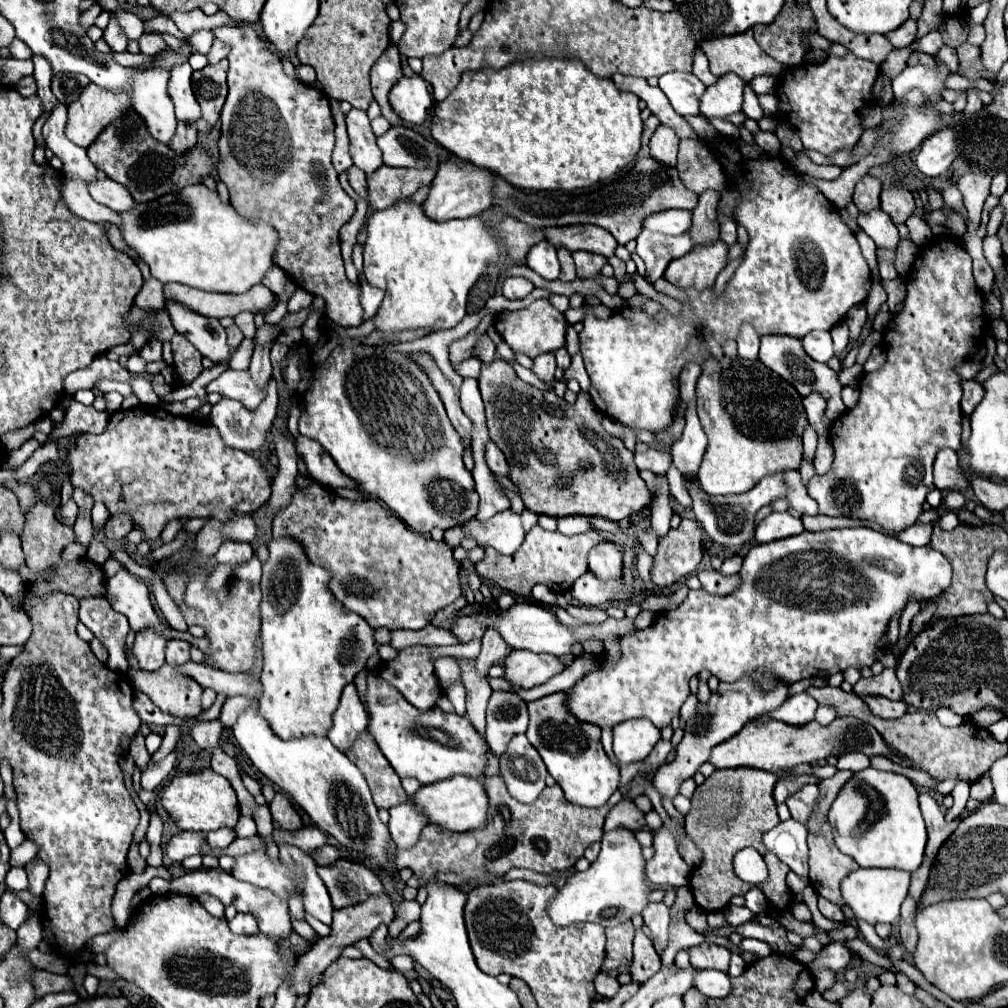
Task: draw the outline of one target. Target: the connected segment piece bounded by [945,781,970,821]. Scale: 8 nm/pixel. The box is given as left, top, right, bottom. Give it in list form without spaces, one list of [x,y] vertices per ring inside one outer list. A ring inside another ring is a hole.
[[[958,781],[951,795],[954,799],[953,806],[947,810],[945,820],[955,820],[965,809],[970,798],[970,784],[964,784],[965,781]]]

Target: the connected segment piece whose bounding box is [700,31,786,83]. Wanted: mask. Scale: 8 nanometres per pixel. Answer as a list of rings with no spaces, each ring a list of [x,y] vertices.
[[[752,31],[740,33],[736,37],[720,37],[720,39],[702,41],[700,49],[706,53],[710,61],[710,71],[716,77],[722,77],[732,71],[740,79],[750,83],[754,77],[760,77],[760,75],[780,77],[786,69],[784,63],[778,63],[776,59],[768,57],[758,47]]]

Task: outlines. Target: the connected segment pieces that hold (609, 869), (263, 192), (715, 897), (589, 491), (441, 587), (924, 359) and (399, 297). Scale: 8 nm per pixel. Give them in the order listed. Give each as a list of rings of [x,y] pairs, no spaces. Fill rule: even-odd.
[[[614,829],[604,833],[602,851],[598,859],[584,873],[574,873],[552,899],[548,913],[556,925],[570,925],[578,921],[592,921],[602,927],[620,925],[632,915],[642,913],[650,903],[652,883],[646,877],[646,859],[634,833],[628,829]]]
[[[218,27],[212,31],[214,39],[230,45],[230,69],[228,69],[228,97],[220,115],[222,137],[218,175],[230,191],[230,203],[236,213],[250,221],[266,221],[278,231],[280,243],[274,253],[274,263],[284,269],[290,279],[314,295],[320,293],[326,301],[328,317],[342,327],[358,327],[364,323],[364,311],[360,305],[360,287],[352,285],[344,275],[340,255],[340,227],[354,215],[356,203],[344,193],[338,183],[338,173],[332,167],[330,155],[336,145],[334,119],[328,97],[316,89],[300,83],[298,79],[284,73],[276,53],[270,51],[268,43],[248,27]]]
[[[737,767],[714,771],[700,787],[696,787],[692,797],[692,809],[686,815],[686,833],[702,849],[702,863],[692,871],[690,887],[696,903],[704,911],[720,911],[730,903],[734,895],[746,895],[752,883],[744,883],[736,873],[732,859],[742,847],[754,847],[768,863],[768,881],[760,883],[758,889],[764,891],[772,907],[786,909],[792,901],[792,893],[786,885],[786,875],[790,867],[782,863],[770,849],[764,847],[764,829],[772,829],[780,823],[774,801],[774,785],[778,777],[774,773],[764,773],[762,769]]]
[[[494,359],[490,365],[482,365],[482,373],[478,377],[480,393],[486,407],[488,431],[490,439],[502,449],[510,465],[510,481],[518,487],[520,497],[528,511],[550,517],[566,517],[566,515],[588,515],[588,517],[604,517],[614,523],[628,519],[632,513],[648,507],[650,491],[640,477],[632,453],[624,447],[624,443],[602,429],[602,413],[592,405],[592,399],[586,391],[578,393],[576,403],[566,403],[562,397],[554,393],[554,389],[536,389],[520,377],[512,365],[502,359]],[[510,435],[520,435],[520,451],[512,449]]]
[[[312,483],[306,489],[298,489],[292,503],[274,517],[272,533],[274,537],[294,537],[300,541],[308,551],[308,559],[332,573],[330,591],[334,597],[346,609],[362,615],[374,629],[424,629],[438,611],[446,609],[462,595],[458,579],[460,565],[454,561],[452,549],[444,541],[426,539],[420,533],[414,533],[376,499],[348,501],[322,485]]]
[[[940,235],[940,237],[934,237],[926,245],[926,249],[918,255],[918,259],[916,259],[916,263],[914,263],[914,267],[912,267],[912,271],[910,271],[910,275],[906,279],[906,287],[908,287],[908,295],[906,295],[906,301],[904,301],[902,311],[884,329],[882,347],[886,351],[886,363],[878,371],[866,373],[862,377],[858,405],[854,409],[846,411],[840,419],[836,419],[830,425],[830,443],[834,447],[834,463],[832,463],[832,469],[826,475],[812,477],[810,483],[808,483],[808,495],[818,503],[822,515],[830,515],[830,517],[852,517],[852,519],[858,517],[862,521],[876,521],[884,529],[888,529],[892,533],[900,533],[906,527],[914,525],[914,521],[922,513],[922,505],[926,501],[926,493],[934,489],[934,483],[932,483],[932,465],[934,465],[936,453],[940,449],[944,449],[944,447],[950,447],[954,451],[960,451],[960,447],[962,447],[962,443],[960,443],[960,431],[962,431],[962,425],[960,425],[962,423],[962,409],[960,409],[962,377],[956,373],[956,367],[966,361],[966,357],[970,355],[970,349],[980,343],[982,335],[988,329],[988,321],[986,321],[986,315],[984,315],[984,295],[976,287],[974,277],[972,277],[972,259],[970,259],[970,255],[952,237]]]
[[[404,197],[384,211],[376,211],[366,221],[366,243],[364,243],[364,275],[370,285],[386,291],[384,301],[376,315],[376,329],[390,337],[394,331],[404,329],[450,329],[462,321],[468,307],[470,289],[486,273],[486,267],[496,263],[502,253],[502,241],[488,221],[480,217],[452,219],[436,223],[426,217],[424,207]]]

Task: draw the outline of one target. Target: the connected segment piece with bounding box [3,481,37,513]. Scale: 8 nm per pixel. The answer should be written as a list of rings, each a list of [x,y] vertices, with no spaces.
[[[8,481],[3,485],[13,491],[18,497],[20,506],[22,507],[22,511],[24,511],[24,513],[28,513],[30,508],[36,503],[36,493],[31,485],[17,481]]]

